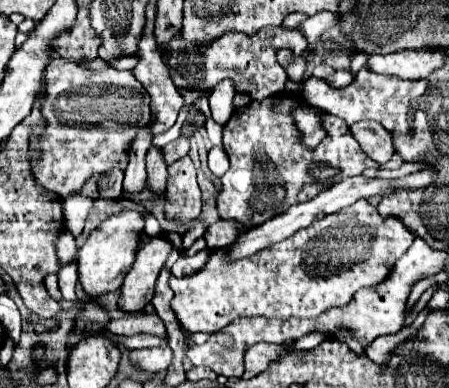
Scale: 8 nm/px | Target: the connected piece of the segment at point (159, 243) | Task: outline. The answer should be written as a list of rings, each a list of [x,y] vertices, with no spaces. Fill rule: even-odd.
[[[166,233],[150,237],[148,245],[142,245],[134,267],[128,271],[122,283],[120,307],[124,311],[138,311],[150,305],[154,295],[154,283],[166,259],[172,253],[172,241]]]

